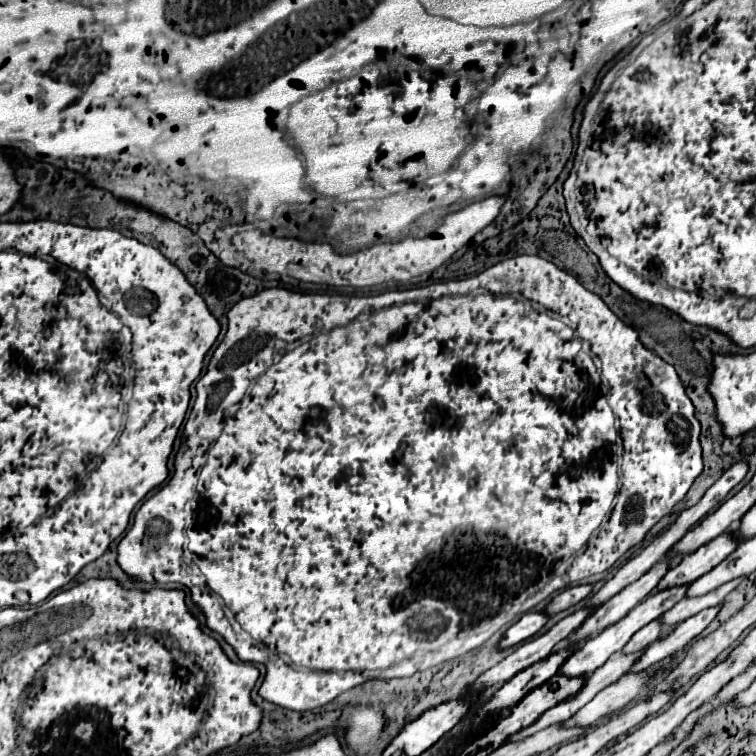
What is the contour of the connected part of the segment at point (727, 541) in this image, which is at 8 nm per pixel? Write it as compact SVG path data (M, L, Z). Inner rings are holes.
M730 532L718 536L710 544L700 546L696 552L688 554L678 564L674 564L672 570L668 572L668 576L664 576L660 580L660 584L654 588L654 592L662 592L662 590L668 590L674 586L692 584L694 580L698 580L700 576L710 572L714 566L718 566L736 546L738 546L738 542L732 538Z

